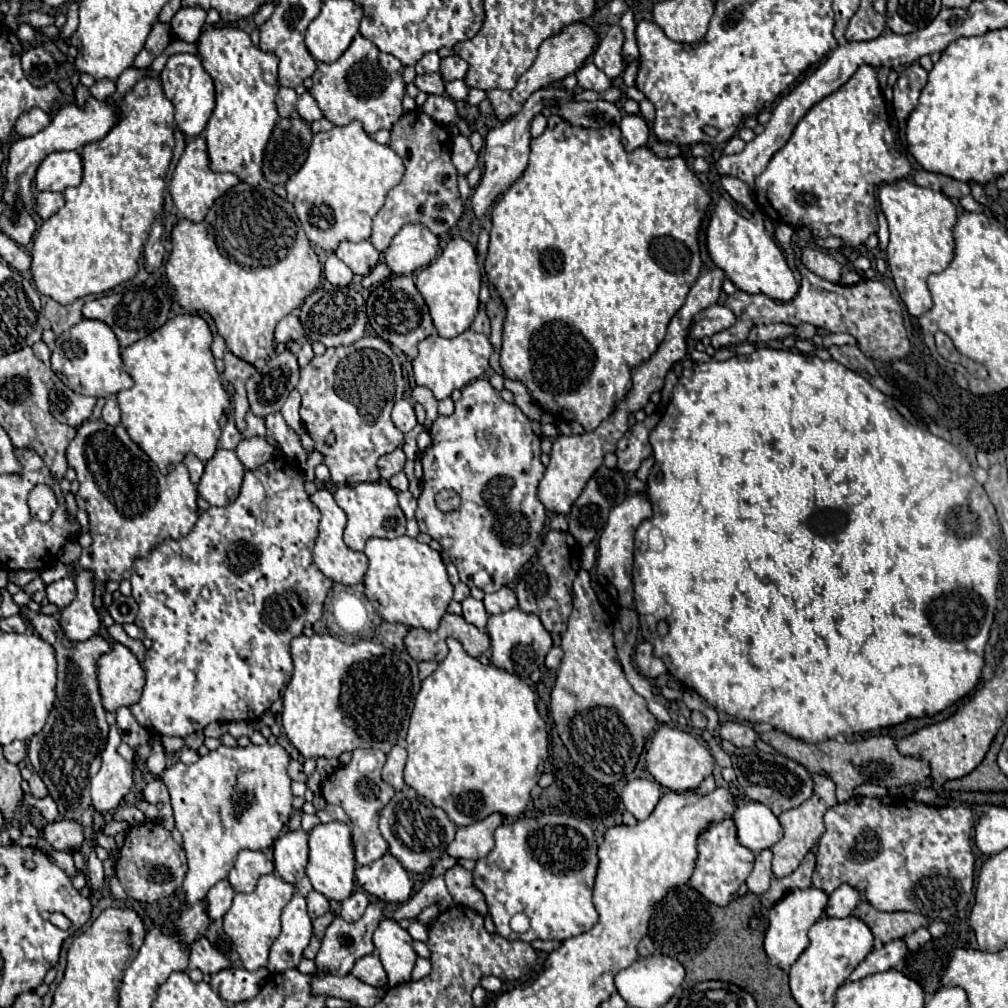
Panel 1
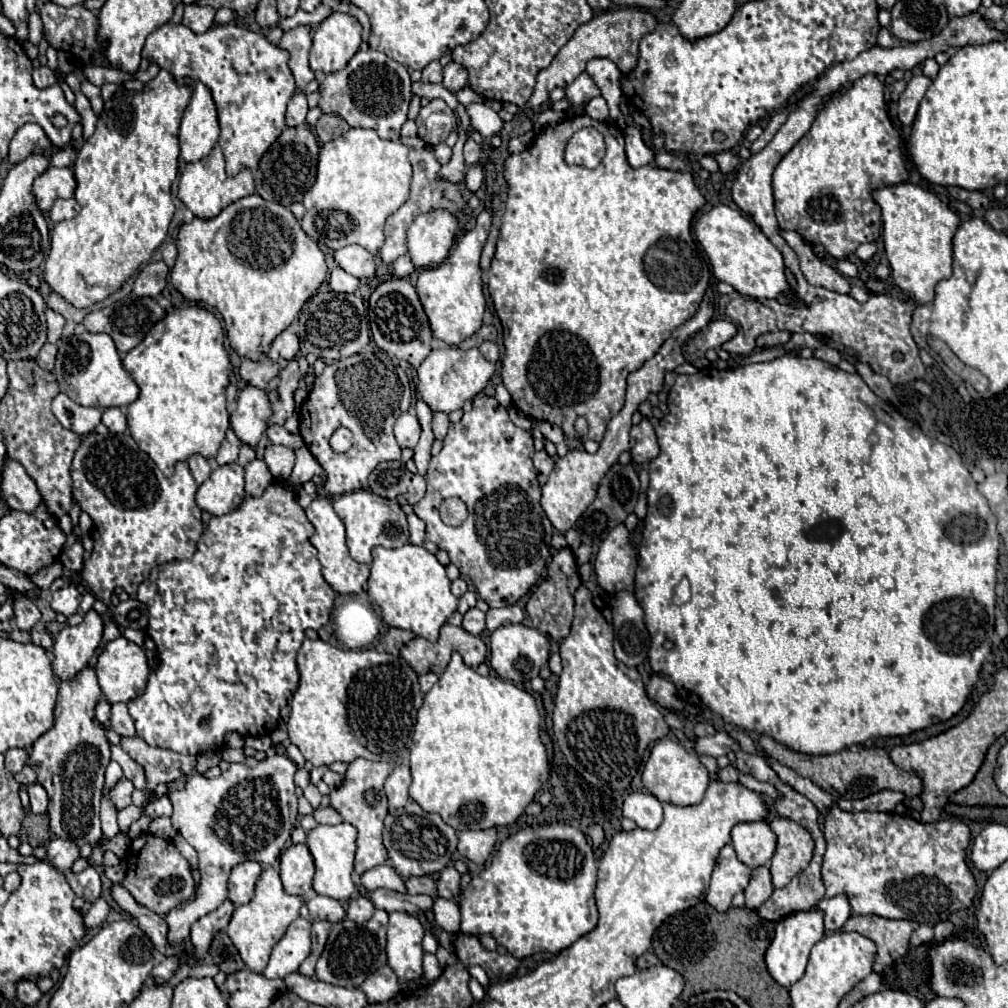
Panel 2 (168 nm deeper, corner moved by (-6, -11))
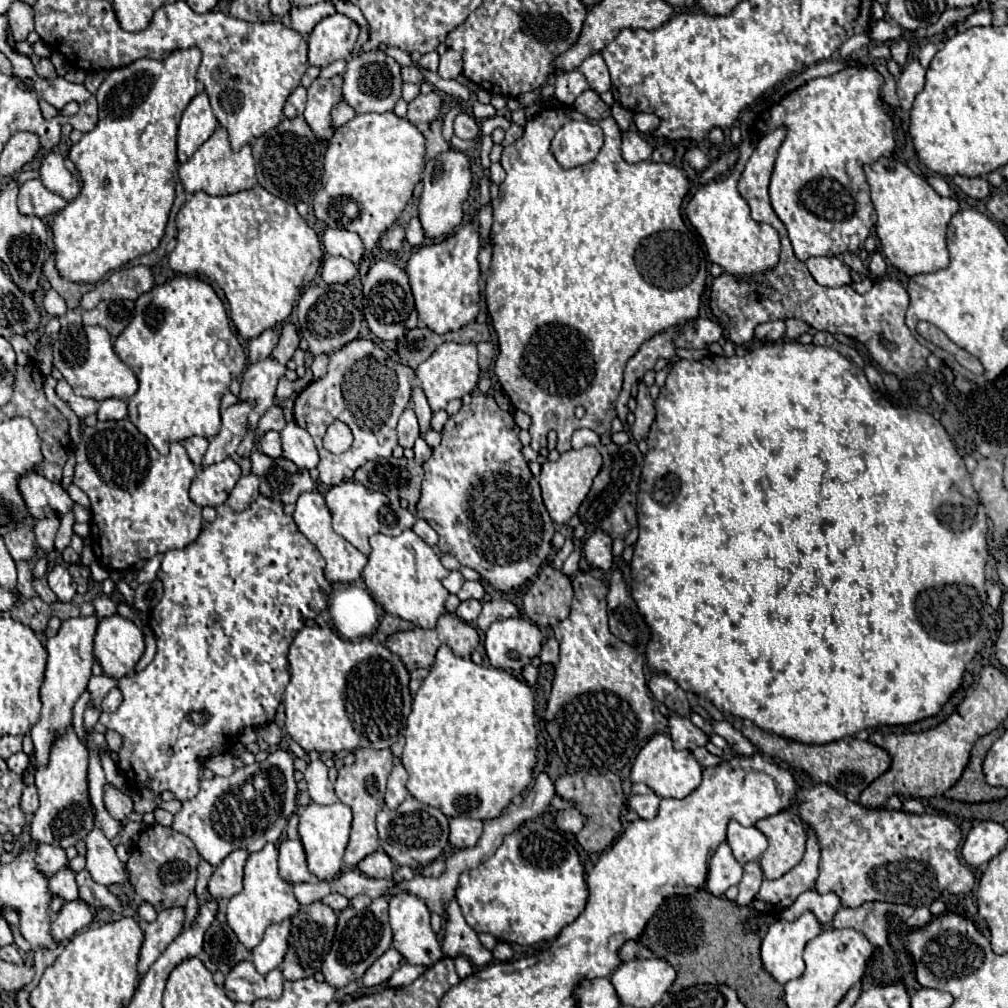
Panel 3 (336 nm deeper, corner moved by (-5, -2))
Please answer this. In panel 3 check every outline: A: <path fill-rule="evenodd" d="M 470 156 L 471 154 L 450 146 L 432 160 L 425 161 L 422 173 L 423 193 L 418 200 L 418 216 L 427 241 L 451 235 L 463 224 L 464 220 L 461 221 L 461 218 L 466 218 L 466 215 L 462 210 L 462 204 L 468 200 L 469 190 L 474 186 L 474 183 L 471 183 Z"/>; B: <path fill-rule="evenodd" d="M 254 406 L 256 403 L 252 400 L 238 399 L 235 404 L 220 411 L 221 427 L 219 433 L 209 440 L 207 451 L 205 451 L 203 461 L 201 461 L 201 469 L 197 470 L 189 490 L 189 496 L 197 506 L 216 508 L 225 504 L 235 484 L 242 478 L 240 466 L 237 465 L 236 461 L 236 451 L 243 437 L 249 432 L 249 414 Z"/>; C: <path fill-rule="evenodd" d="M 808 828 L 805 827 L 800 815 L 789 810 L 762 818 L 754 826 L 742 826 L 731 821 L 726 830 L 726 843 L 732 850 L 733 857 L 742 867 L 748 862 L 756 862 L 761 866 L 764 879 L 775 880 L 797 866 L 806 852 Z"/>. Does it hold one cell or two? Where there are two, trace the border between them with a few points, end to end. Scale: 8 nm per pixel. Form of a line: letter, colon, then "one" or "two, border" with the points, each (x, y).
A: one
B: two, border (235, 458), (226, 457), (201, 468)
C: two, border (754, 827), (764, 835), (767, 843), (767, 847), (758, 860)

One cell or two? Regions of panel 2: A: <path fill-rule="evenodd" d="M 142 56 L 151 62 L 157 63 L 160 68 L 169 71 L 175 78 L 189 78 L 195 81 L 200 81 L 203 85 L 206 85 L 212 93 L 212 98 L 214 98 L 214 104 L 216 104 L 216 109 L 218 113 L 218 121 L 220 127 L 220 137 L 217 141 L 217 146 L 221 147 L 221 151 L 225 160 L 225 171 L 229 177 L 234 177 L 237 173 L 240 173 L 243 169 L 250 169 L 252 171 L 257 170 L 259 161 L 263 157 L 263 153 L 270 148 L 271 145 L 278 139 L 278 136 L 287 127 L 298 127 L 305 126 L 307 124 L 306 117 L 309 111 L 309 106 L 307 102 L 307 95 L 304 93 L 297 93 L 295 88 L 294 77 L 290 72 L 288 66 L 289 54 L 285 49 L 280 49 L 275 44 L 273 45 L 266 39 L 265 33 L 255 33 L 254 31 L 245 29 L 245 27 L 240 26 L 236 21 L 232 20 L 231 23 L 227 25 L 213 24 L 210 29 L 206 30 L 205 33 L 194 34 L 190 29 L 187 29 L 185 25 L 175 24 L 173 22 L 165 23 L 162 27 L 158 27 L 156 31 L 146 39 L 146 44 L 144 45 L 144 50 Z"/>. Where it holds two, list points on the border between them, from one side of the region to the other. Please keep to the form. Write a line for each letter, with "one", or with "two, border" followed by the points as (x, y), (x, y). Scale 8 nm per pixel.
A: two, border (295, 91), (286, 104), (284, 121), (287, 126)

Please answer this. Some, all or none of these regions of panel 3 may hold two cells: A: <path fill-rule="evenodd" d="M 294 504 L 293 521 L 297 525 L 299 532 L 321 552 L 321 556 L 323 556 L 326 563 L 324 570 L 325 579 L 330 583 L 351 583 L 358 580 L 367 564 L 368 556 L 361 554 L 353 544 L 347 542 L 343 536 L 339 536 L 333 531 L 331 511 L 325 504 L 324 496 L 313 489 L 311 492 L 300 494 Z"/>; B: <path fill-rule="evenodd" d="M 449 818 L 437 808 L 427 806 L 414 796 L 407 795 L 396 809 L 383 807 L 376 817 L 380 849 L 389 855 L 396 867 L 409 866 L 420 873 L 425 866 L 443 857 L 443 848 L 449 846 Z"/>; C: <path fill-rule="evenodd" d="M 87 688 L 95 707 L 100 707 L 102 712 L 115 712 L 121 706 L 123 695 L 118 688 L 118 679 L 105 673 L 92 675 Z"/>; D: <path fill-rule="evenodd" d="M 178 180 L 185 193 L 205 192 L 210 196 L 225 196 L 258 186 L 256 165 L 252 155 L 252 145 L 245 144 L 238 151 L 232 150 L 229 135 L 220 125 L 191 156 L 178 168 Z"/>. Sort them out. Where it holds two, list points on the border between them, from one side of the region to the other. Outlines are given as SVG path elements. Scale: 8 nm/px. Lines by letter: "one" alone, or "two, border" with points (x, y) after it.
A: one
B: one
C: two, border (117, 687), (113, 687), (102, 698), (99, 703), (100, 706)
D: one

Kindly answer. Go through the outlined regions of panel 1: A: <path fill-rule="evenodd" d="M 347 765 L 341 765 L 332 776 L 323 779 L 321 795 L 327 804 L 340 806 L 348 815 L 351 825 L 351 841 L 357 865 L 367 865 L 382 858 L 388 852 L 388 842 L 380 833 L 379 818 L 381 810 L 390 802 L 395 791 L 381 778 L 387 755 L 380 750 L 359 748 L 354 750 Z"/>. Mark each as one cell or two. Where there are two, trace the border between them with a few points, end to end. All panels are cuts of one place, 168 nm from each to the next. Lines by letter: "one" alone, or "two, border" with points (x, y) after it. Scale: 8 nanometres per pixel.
A: one

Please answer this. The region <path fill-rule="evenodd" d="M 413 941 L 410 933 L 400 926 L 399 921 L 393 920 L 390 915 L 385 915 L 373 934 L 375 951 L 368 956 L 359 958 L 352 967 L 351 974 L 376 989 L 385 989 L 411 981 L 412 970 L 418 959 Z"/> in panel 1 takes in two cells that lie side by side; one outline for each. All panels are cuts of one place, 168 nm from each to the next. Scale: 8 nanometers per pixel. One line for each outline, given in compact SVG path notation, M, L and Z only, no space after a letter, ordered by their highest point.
M385 915L373 934L375 951L388 977L387 987L411 981L418 954L414 951L410 933L399 921Z
M377 951L359 958L352 967L351 974L376 989L387 988L388 977Z

